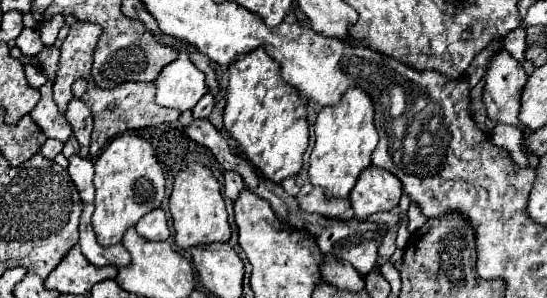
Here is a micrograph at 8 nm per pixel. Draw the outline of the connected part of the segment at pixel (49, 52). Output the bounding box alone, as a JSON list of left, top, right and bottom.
[36,47,60,79]

